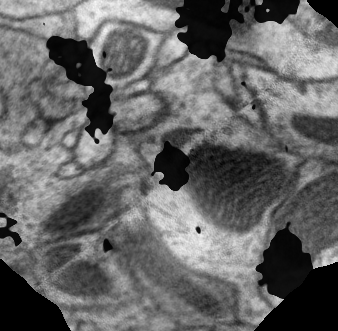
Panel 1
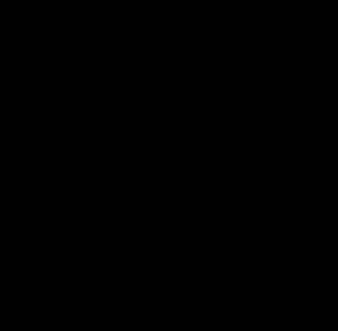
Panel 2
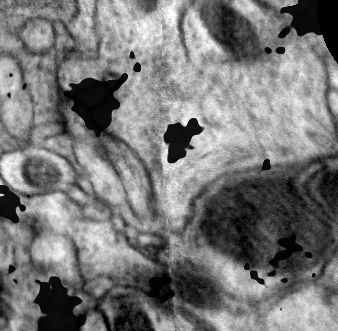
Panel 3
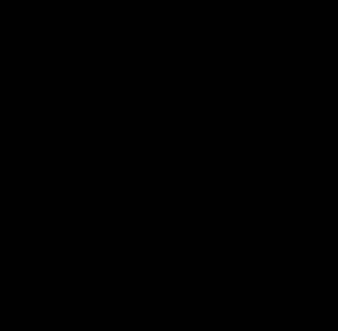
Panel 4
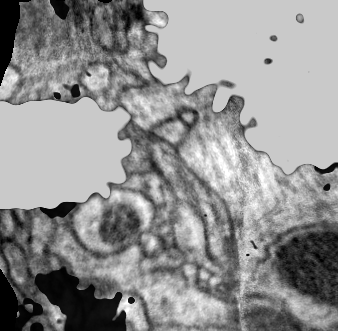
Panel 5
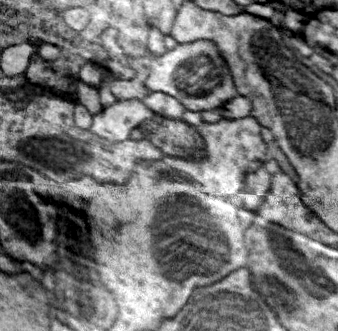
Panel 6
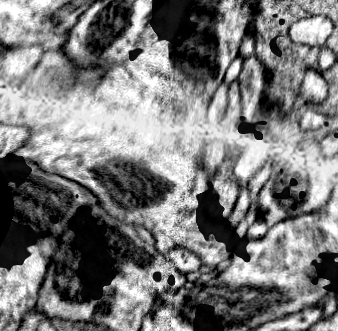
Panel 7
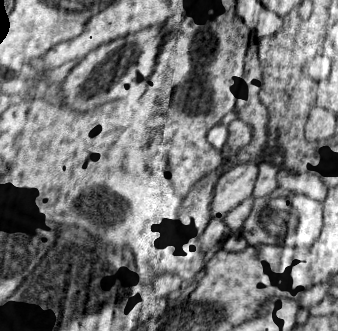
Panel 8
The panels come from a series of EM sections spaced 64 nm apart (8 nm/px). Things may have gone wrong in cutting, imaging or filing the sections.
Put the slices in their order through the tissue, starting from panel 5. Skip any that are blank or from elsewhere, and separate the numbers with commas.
5, 3, 8, 7, 6, 1

